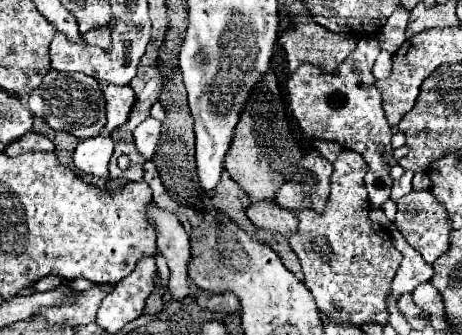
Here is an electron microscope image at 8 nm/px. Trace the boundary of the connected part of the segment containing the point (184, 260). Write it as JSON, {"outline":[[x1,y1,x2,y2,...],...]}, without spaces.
{"outline":[[156,203,148,205,146,211,148,221,156,229,158,249,164,253,170,267,168,287,176,299,184,299,188,295,188,261,190,261,190,239,184,231,178,217,166,209,160,209]]}

